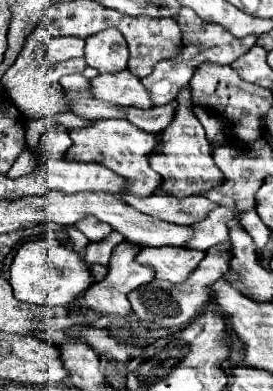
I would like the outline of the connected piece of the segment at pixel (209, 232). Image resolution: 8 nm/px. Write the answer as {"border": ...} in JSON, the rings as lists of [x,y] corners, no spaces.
{"border":[[[215,207],[207,219],[199,221],[193,225],[193,241],[189,241],[189,245],[183,245],[187,249],[199,249],[199,251],[207,251],[217,243],[229,241],[229,229],[227,229],[227,221],[233,219],[235,211],[229,207]]]}

